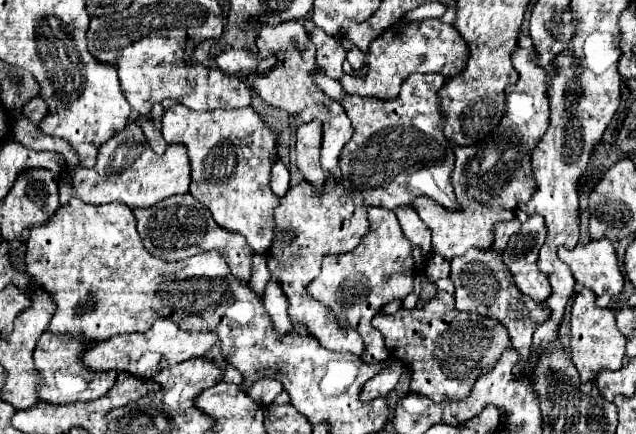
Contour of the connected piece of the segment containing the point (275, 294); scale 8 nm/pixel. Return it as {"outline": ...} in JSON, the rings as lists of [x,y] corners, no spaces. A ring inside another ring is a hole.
{"outline":[[[271,277],[269,285],[265,289],[263,305],[265,305],[265,309],[267,309],[267,313],[269,313],[271,321],[273,321],[273,327],[277,331],[291,331],[293,323],[291,323],[291,319],[287,315],[287,299],[285,299],[285,295],[281,291],[281,285],[279,285],[279,281],[275,277]]]}

